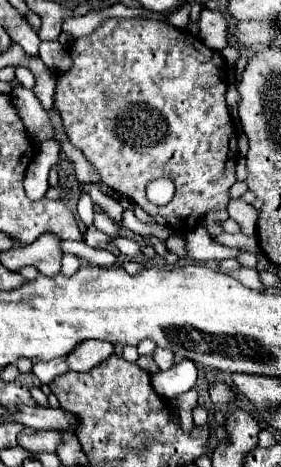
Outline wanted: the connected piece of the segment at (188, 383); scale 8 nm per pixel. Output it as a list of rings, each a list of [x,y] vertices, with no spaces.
[[[181,361],[167,371],[159,371],[151,375],[151,385],[157,395],[171,399],[189,389],[193,389],[197,381],[197,367],[193,361]]]

